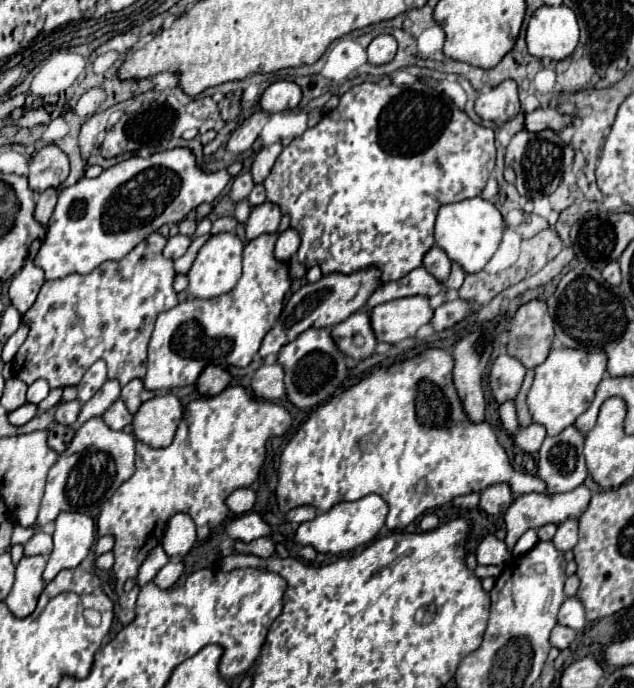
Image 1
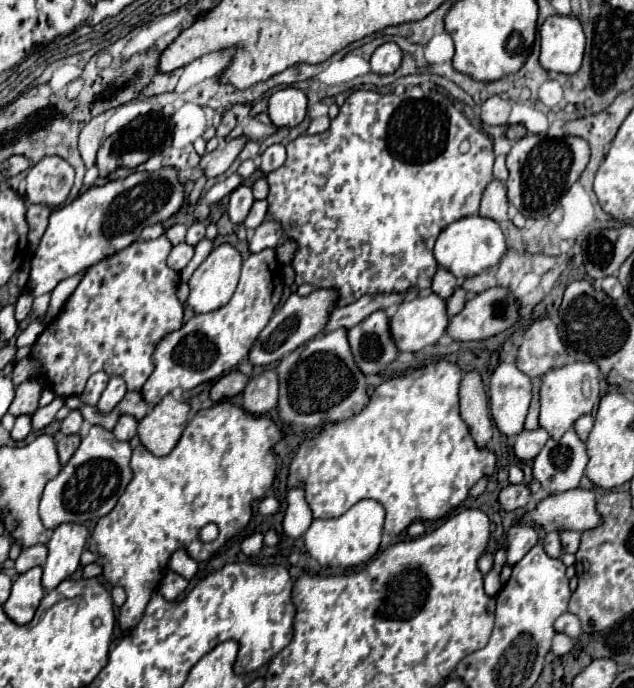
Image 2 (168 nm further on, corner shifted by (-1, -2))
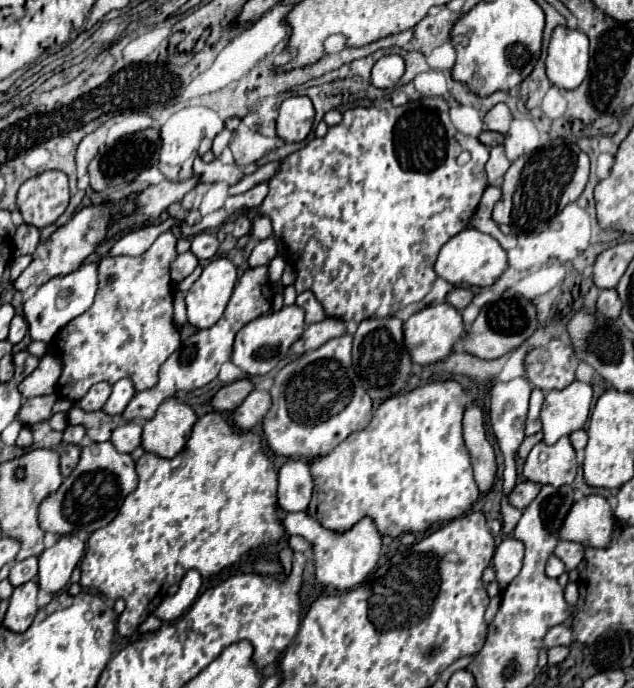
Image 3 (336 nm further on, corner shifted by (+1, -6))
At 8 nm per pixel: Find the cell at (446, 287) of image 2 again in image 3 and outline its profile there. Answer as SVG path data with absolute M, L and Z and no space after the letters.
M458 288L458 290L450 290L448 296L446 296L446 302L452 304L454 308L458 310L464 310L474 298L474 292L472 290L466 290L466 288Z

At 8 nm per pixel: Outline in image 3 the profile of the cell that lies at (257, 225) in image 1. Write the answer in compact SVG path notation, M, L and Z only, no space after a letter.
M266 238L266 240L262 240L262 242L256 244L256 248L252 250L252 254L248 258L248 264L252 268L256 268L256 266L268 266L276 254L278 254L276 240L274 238Z

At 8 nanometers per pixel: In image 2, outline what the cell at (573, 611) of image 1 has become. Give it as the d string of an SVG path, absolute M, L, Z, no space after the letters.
M564 612L564 614L554 622L554 630L556 630L556 632L564 632L564 634L568 634L568 636L572 636L572 638L576 638L576 636L582 632L578 616L572 614L572 612Z

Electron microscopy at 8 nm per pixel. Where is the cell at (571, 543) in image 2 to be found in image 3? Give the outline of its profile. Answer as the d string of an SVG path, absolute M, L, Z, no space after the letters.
M560 540L560 544L554 550L554 556L558 556L564 564L566 564L566 572L578 568L578 564L582 562L584 556L584 546L576 544L576 542L568 542L568 540Z

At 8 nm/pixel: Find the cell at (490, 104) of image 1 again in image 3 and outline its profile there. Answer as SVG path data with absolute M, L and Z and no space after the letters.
M496 104L486 116L484 116L484 124L488 130L494 130L494 132L500 132L500 134L506 134L508 128L510 128L510 120L512 120L512 114L508 110L506 104Z

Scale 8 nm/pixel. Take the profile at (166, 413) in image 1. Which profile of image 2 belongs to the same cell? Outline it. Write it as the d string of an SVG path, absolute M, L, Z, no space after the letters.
M170 394L162 398L140 422L138 436L142 446L146 446L154 456L166 456L178 444L186 422L190 406L182 400L174 400Z

